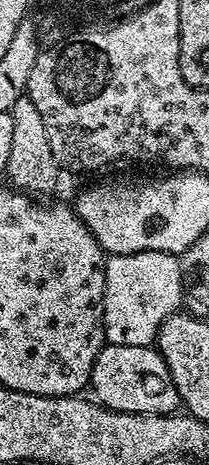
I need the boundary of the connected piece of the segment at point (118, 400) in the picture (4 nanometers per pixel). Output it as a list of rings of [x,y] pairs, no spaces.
[[[106,344],[99,351],[93,368],[92,396],[107,409],[120,413],[160,413],[173,415],[181,405],[181,396],[171,371],[156,348],[144,345]]]

